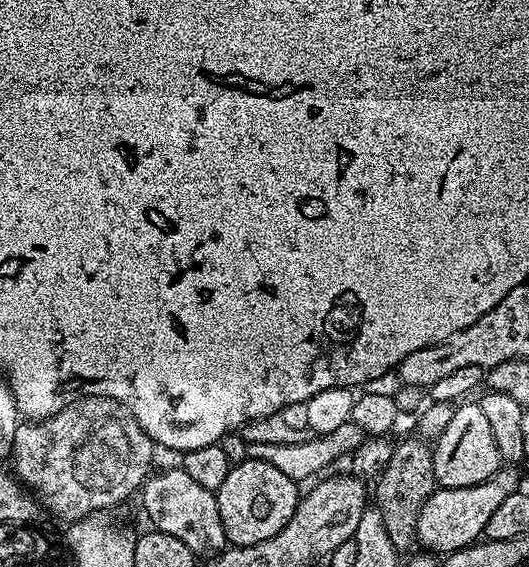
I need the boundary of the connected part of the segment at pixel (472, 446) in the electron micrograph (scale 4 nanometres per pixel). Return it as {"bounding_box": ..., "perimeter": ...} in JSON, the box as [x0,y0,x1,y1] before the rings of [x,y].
{"bounding_box":[433,400,502,490],"perimeter":[[[473,400],[458,405],[447,428],[443,428],[433,446],[433,471],[437,486],[454,490],[483,484],[502,466],[499,450],[495,448],[495,438],[491,436],[491,424],[487,416],[483,416],[480,405]]]}

